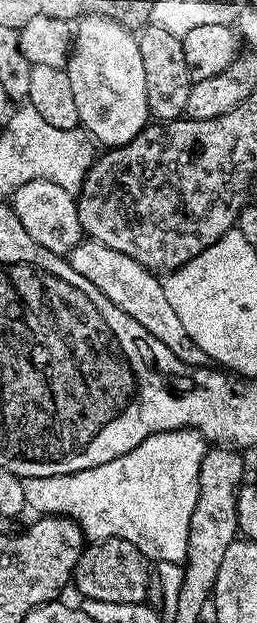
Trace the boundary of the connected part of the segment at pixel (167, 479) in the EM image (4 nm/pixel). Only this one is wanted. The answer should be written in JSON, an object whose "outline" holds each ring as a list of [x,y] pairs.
{"outline":[[[192,428],[158,432],[145,438],[141,446],[129,450],[129,454],[121,454],[121,458],[113,458],[113,462],[105,462],[89,470],[60,476],[22,477],[25,502],[35,514],[68,516],[79,524],[88,541],[121,538],[125,542],[133,542],[133,546],[137,546],[137,550],[141,550],[148,561],[160,560],[163,564],[179,566],[187,559],[189,524],[193,518],[193,506],[197,506],[201,462],[208,447],[208,440]]]}

